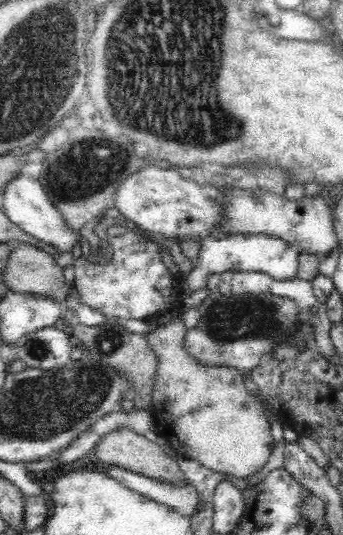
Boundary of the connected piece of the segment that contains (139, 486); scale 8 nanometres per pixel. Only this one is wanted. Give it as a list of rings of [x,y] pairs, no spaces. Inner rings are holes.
[[[98,466],[98,469],[112,476],[112,479],[121,483],[130,490],[154,501],[162,503],[170,509],[190,518],[196,512],[198,497],[196,489],[189,480],[182,485],[170,485],[164,481],[154,481],[150,478],[129,472],[118,466]]]

